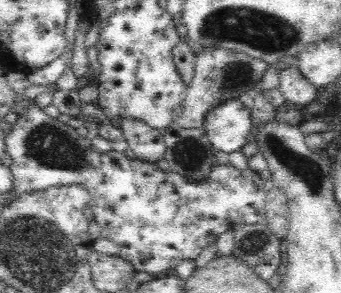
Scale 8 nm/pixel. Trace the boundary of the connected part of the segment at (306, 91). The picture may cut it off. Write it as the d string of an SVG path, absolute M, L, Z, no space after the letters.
M290 67L280 71L278 90L286 103L299 106L309 106L316 100L316 89L300 72L298 67Z

